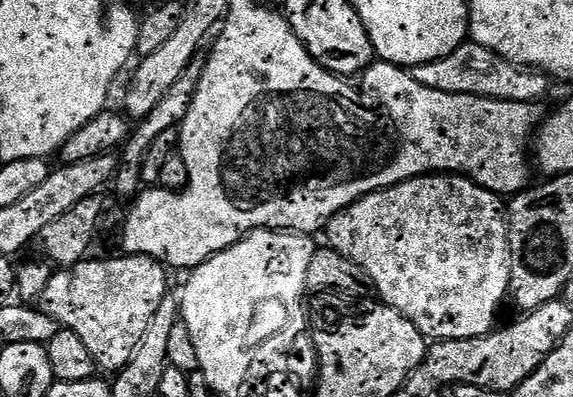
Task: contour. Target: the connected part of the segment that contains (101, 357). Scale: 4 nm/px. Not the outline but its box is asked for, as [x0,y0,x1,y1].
[39,254,170,372]

